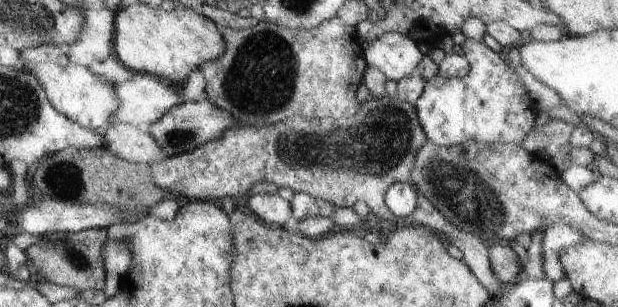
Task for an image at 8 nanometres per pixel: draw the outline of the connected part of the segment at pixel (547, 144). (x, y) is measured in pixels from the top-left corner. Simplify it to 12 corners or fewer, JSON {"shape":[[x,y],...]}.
{"shape":[[547,121],[519,141],[527,153],[545,149],[553,157],[569,143],[575,125]]}

